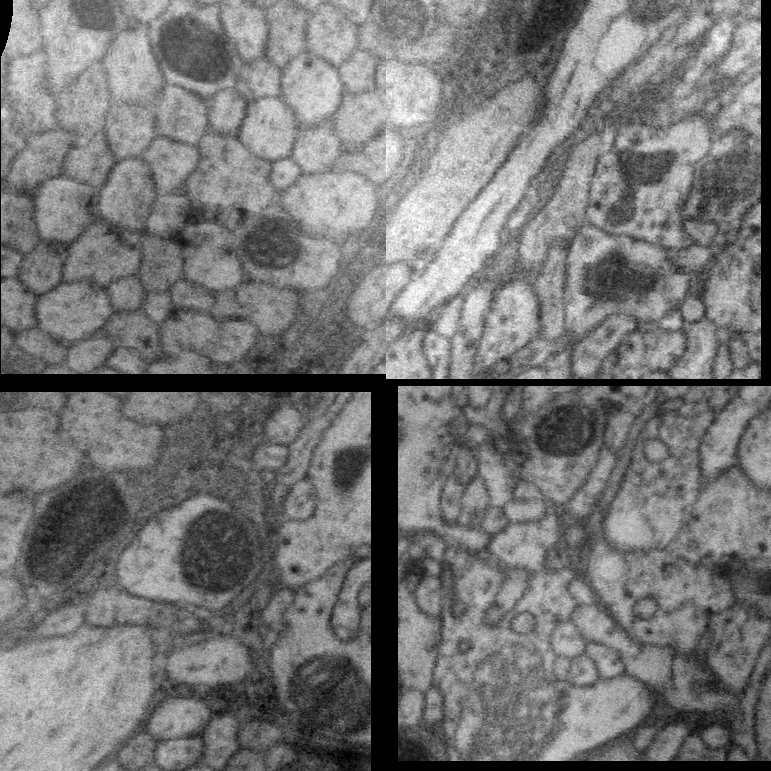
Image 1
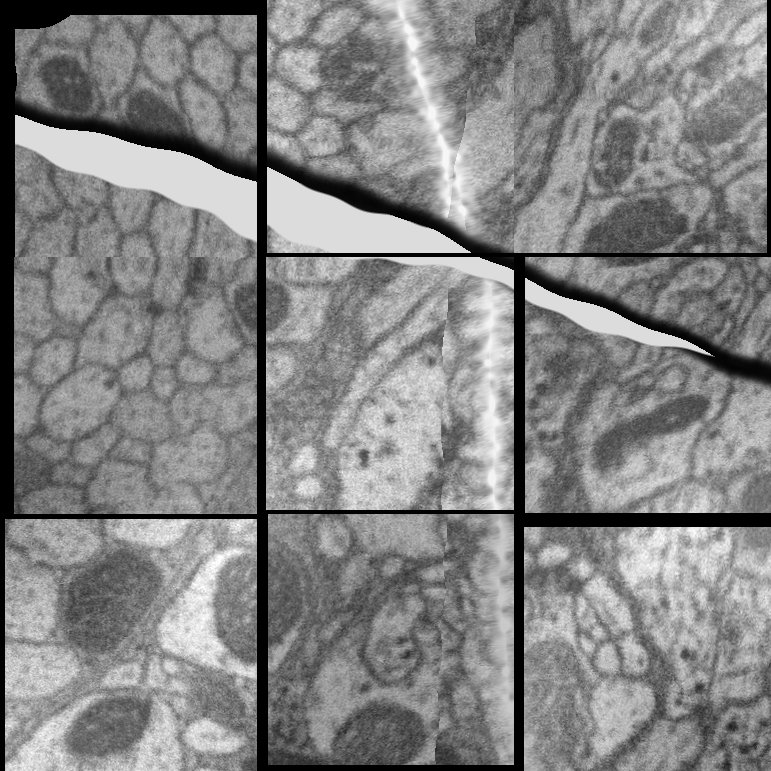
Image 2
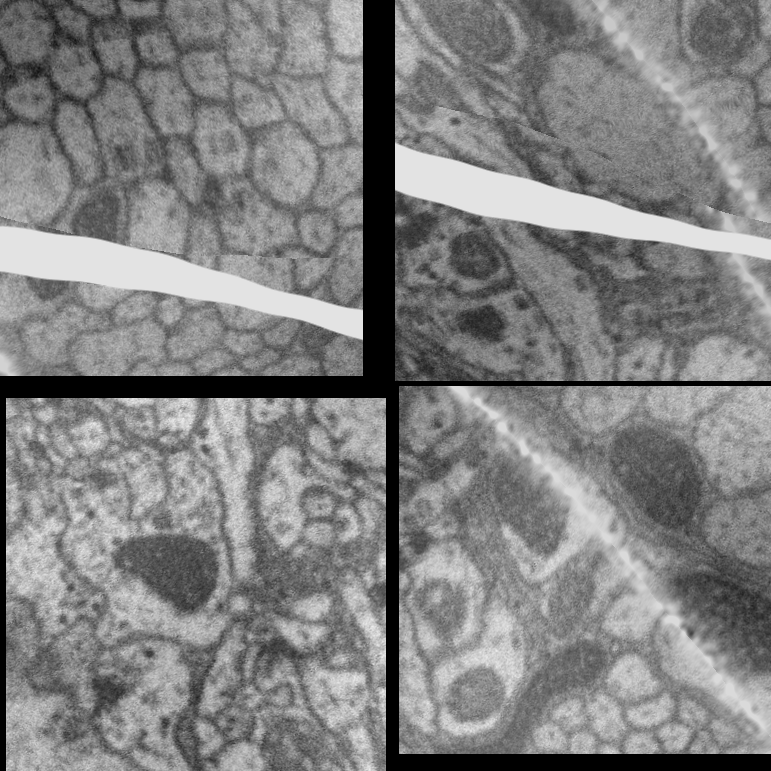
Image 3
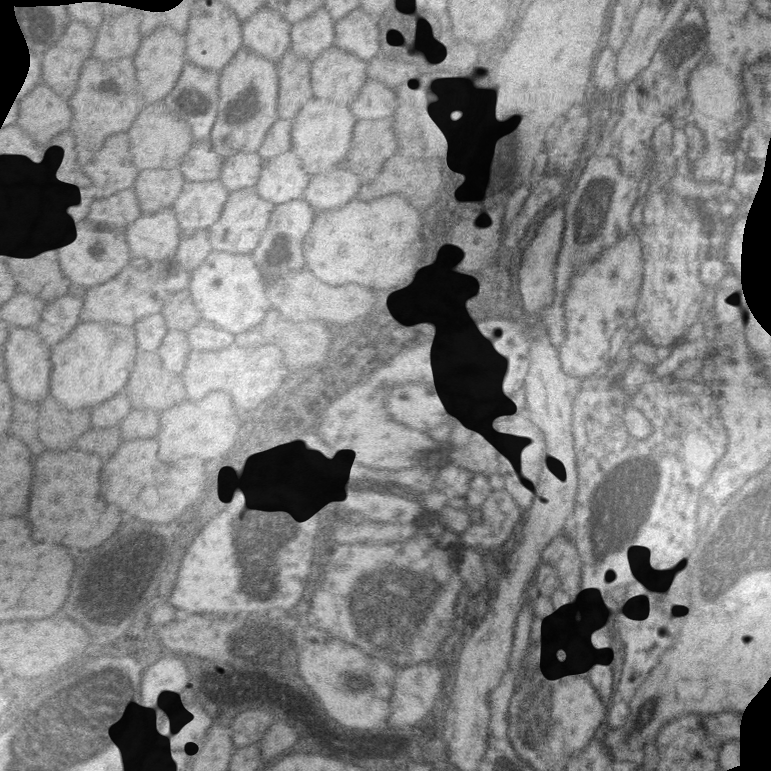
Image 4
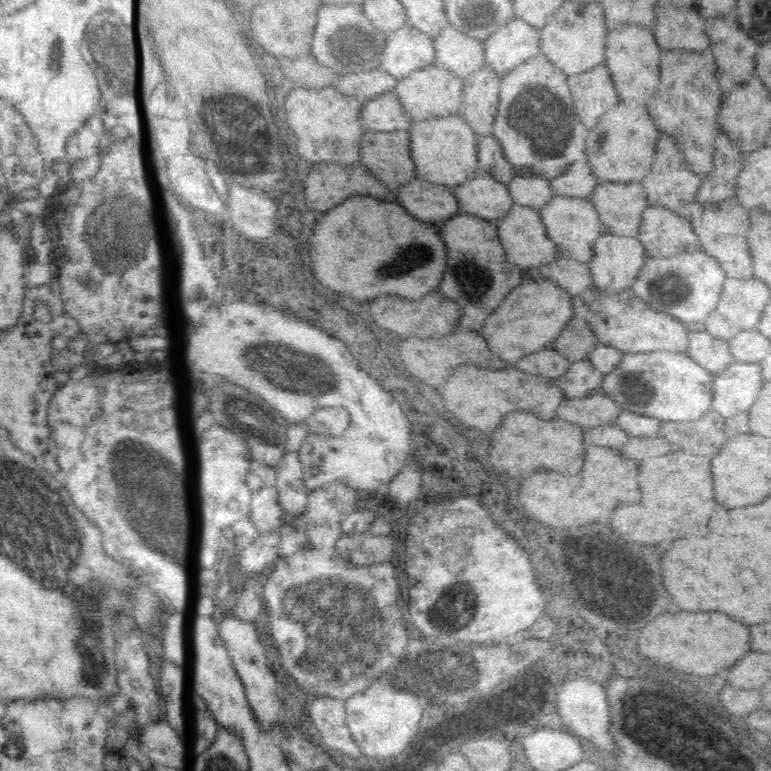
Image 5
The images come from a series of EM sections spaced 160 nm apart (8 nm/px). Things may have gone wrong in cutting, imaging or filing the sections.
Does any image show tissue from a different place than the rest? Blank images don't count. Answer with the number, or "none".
none

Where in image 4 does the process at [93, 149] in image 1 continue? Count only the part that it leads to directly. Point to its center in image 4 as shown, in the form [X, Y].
[111, 214]

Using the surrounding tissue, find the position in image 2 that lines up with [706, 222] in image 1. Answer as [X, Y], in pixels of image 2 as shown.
[695, 167]

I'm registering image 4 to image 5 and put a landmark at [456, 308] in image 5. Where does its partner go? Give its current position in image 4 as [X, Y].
[300, 295]

